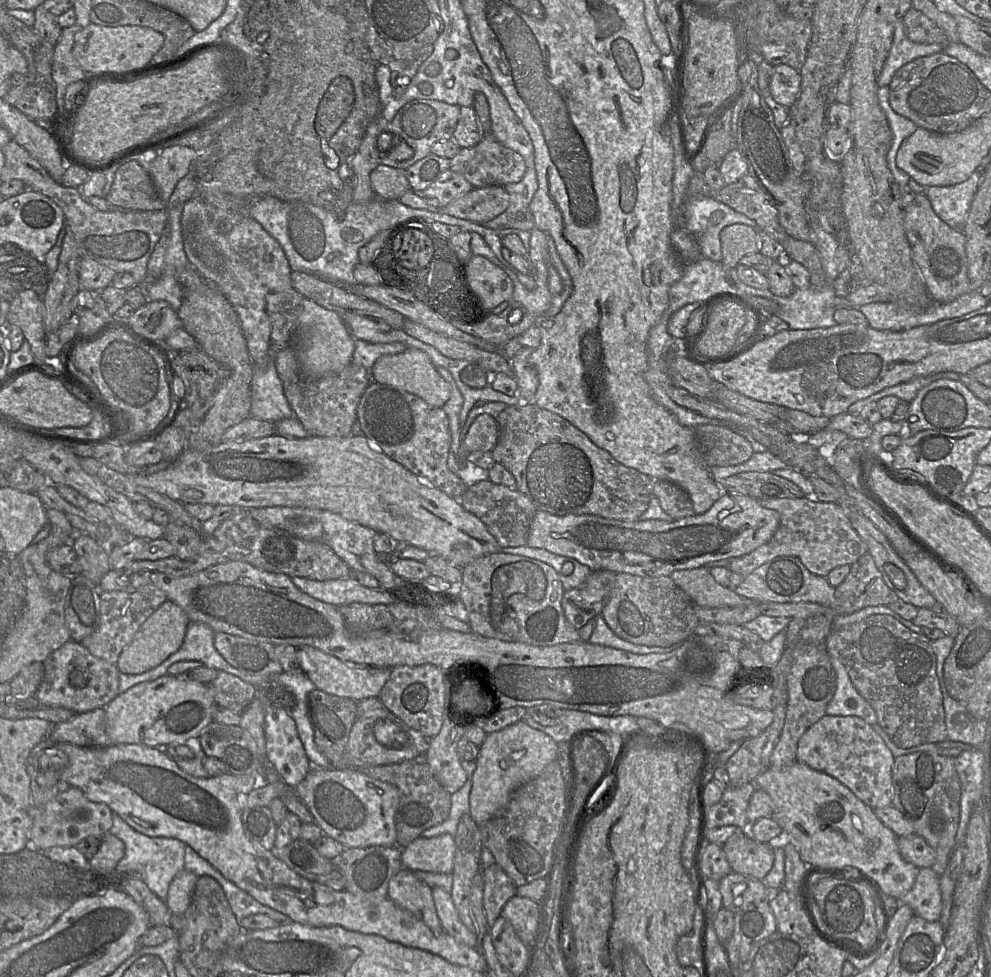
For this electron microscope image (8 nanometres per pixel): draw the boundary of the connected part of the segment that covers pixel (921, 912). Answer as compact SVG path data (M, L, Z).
M931 867L919 868L913 887L898 900L908 905L914 915L929 922L939 921L942 911L939 875Z

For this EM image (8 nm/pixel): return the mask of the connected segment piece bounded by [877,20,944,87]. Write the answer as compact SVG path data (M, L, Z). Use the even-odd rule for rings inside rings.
M902 20L896 23L891 47L878 78L878 87L888 86L895 72L914 59L942 52L939 44L921 44L912 42L904 32Z

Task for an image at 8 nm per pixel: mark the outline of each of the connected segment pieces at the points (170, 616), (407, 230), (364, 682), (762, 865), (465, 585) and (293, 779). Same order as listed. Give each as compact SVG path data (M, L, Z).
M167 600L139 628L131 643L121 652L116 666L120 673L141 674L151 670L182 646L190 619L179 605Z
M411 219L392 228L385 244L376 252L372 265L382 277L383 284L410 292L447 321L474 321L480 317L478 298L467 282L465 265L459 260L449 239L434 232L424 219Z
M300 646L298 659L304 673L315 684L316 688L328 694L361 701L379 697L380 692L391 675L391 668L358 665L342 661L312 646Z
M747 831L730 836L722 848L731 870L746 877L763 880L773 866L772 845L756 841Z
M503 552L476 558L462 568L462 582L452 584L448 593L460 598L469 615L471 632L483 637L542 647L581 641L578 630L567 622L564 615L562 599L565 590L559 574L540 560Z
M266 703L264 732L267 760L279 778L295 788L305 779L312 765L289 711Z

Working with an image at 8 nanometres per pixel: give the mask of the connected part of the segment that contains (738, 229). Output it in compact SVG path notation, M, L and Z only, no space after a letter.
M736 223L720 232L722 263L726 268L735 268L742 257L760 252L758 228Z

